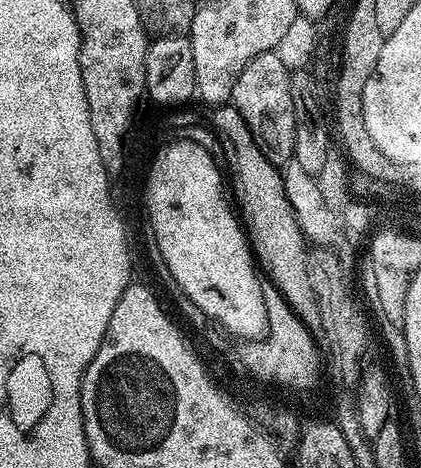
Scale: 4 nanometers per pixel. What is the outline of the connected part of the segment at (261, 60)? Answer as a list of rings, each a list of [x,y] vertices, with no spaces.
[[[277,53],[260,54],[255,56],[255,60],[251,60],[251,64],[247,64],[247,68],[243,68],[243,72],[239,72],[231,99],[239,116],[247,120],[247,128],[251,128],[251,136],[259,152],[263,152],[263,156],[267,156],[267,160],[271,160],[271,164],[279,168],[288,166],[293,161],[295,152],[297,117],[293,103],[293,83],[291,72],[283,64],[283,60],[279,60]]]

